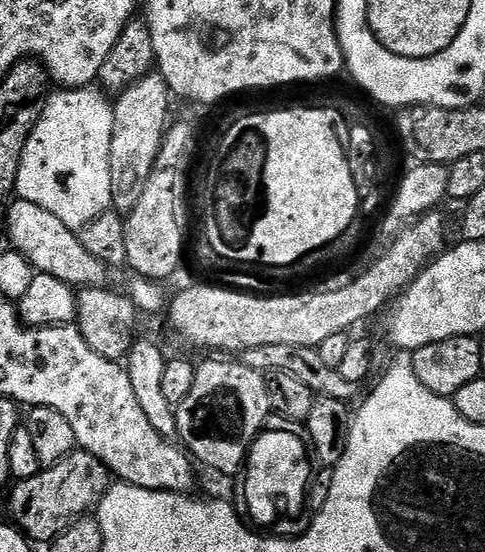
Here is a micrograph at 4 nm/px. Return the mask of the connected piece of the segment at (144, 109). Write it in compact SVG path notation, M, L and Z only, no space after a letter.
M152 71L146 73L137 83L125 87L122 93L114 98L112 146L109 154L110 178L112 180L112 201L114 212L120 215L130 213L145 191L145 183L153 171L159 149L163 145L163 134L169 128L167 116L171 113L173 94L165 79Z

